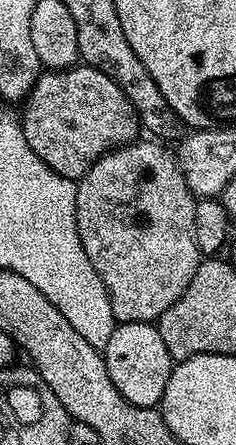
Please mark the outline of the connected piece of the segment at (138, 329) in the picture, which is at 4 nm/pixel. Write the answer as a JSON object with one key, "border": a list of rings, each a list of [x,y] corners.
{"border":[[[117,323],[103,348],[107,373],[115,381],[115,389],[137,407],[156,408],[167,389],[175,361],[163,345],[163,337],[153,323]]]}

